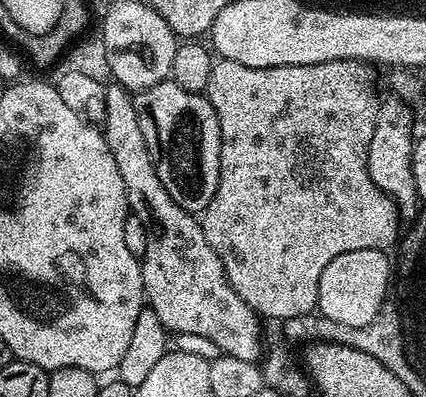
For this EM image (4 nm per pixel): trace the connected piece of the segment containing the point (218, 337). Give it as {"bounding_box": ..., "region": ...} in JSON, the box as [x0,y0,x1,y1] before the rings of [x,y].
{"bounding_box":[101,85,265,362],"region":[[[111,85],[105,96],[101,130],[113,159],[117,161],[121,179],[125,181],[130,214],[139,218],[143,235],[147,238],[143,255],[141,251],[146,302],[153,313],[161,317],[161,325],[165,325],[168,332],[175,335],[197,333],[200,337],[209,337],[222,354],[256,362],[265,351],[260,316],[232,289],[221,265],[221,257],[217,257],[217,253],[213,253],[213,245],[205,241],[202,222],[192,212],[181,209],[181,205],[169,197],[169,189],[161,185],[149,145],[145,145],[145,133],[141,133],[141,125],[137,122],[132,92],[126,87]]]}

